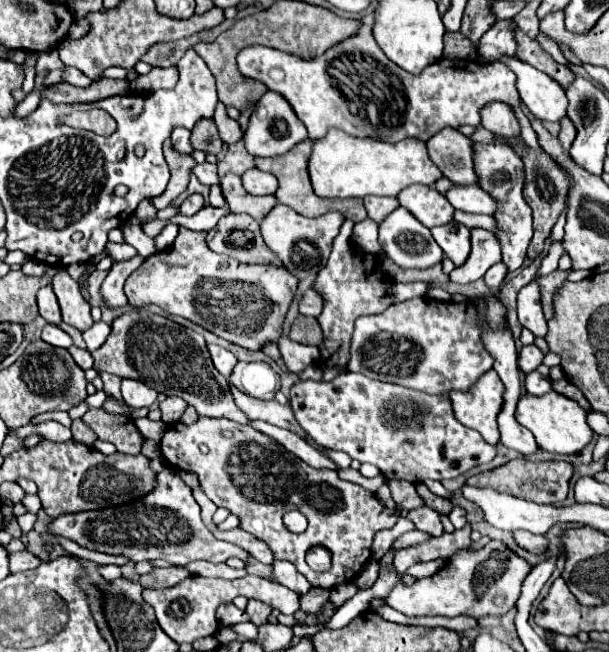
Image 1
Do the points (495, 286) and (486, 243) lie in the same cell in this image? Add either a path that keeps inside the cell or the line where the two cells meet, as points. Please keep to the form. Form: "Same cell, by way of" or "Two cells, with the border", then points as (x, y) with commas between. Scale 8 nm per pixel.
Two cells, with the border (484, 278), (485, 273), (495, 263), (501, 262), (502, 260)

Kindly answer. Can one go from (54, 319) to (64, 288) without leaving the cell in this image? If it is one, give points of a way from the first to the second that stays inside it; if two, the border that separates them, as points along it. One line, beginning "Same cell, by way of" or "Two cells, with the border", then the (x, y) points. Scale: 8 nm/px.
Two cells, with the border (50, 284), (51, 287), (53, 287), (53, 291), (55, 292), (55, 295), (57, 296), (60, 305), (60, 310), (62, 313), (62, 322)

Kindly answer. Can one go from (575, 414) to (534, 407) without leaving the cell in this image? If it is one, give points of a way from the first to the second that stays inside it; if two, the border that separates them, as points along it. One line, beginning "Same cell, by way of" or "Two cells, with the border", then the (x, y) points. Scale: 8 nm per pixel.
Same cell, by way of (555, 413)

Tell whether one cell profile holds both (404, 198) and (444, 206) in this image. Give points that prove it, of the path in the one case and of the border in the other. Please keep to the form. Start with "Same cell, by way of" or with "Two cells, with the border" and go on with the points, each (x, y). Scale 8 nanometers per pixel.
Same cell, by way of (424, 201)

